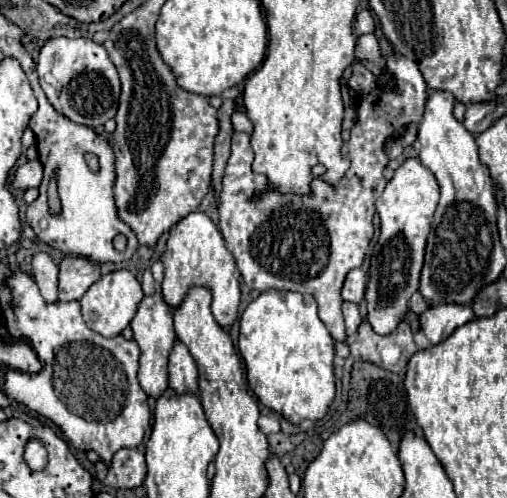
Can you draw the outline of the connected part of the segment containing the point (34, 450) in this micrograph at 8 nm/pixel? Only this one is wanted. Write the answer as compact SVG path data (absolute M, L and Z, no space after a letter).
M31 441L25 449L25 461L31 469L43 469L47 461L47 453L39 441Z

